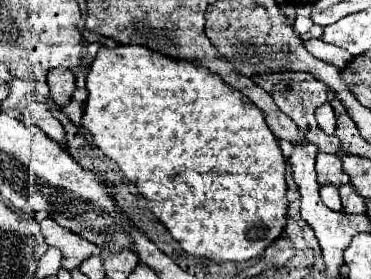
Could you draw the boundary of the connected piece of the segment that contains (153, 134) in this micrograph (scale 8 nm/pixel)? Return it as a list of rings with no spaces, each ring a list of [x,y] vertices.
[[[117,45],[115,49],[111,47],[101,47],[97,57],[91,63],[89,75],[87,75],[87,89],[89,89],[89,99],[85,103],[85,113],[83,113],[83,127],[93,135],[95,145],[109,157],[113,159],[123,175],[139,189],[139,193],[149,201],[149,209],[153,215],[169,229],[173,239],[177,239],[183,247],[185,253],[195,255],[195,257],[207,257],[213,261],[249,261],[253,257],[259,257],[275,239],[279,239],[285,219],[287,219],[287,183],[285,183],[285,159],[279,149],[277,139],[273,137],[271,129],[265,125],[263,113],[243,95],[237,93],[235,89],[229,89],[221,77],[197,67],[197,65],[185,65],[185,61],[169,61],[169,57],[161,57],[161,53],[153,53],[151,49],[137,47],[137,45]]]

